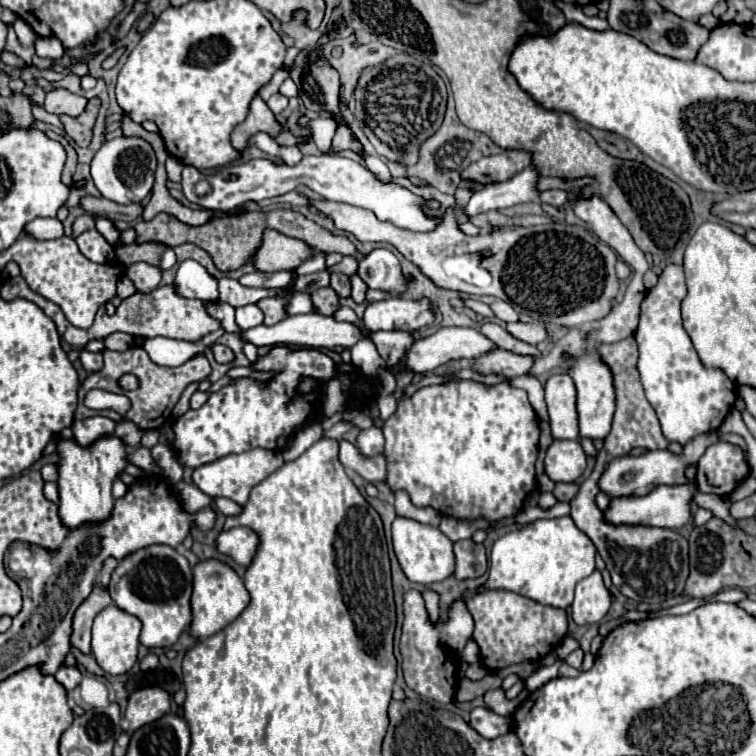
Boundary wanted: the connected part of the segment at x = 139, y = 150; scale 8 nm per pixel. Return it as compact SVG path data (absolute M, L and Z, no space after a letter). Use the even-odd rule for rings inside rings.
M120 136L106 140L90 162L90 176L100 194L118 204L142 202L152 190L154 172L156 172L156 154L152 146L138 136Z

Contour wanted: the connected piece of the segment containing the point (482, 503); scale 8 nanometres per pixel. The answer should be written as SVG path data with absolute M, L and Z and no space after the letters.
M474 380L446 382L420 388L412 398L398 400L398 410L384 422L388 460L388 488L406 490L416 506L444 506L450 516L462 520L514 516L528 492L536 486L534 464L538 458L538 418L524 390L508 384L486 386Z

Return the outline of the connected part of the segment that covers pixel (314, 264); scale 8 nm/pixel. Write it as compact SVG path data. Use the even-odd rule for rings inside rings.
M314 251L313 255L296 268L298 275L307 275L326 270L325 256L323 252Z

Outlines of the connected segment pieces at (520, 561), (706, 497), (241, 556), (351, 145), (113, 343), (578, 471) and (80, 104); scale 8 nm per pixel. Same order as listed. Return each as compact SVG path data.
M570 516L536 520L500 536L494 542L488 580L478 586L476 592L510 590L546 606L568 608L574 600L574 586L594 572L594 556L594 544L582 530L576 528Z
M696 494L692 502L696 502L698 506L702 506L706 510L710 510L716 518L724 518L730 526L737 526L736 521L732 520L730 514L728 514L728 508L730 508L730 500L728 498L724 502L724 498L722 496L716 496L716 494Z
M238 526L228 532L220 532L216 544L222 554L232 556L242 566L250 566L252 558L256 556L260 538L254 530L250 530L246 526Z
M338 126L338 132L336 132L336 136L334 136L334 140L332 140L332 150L334 152L340 152L340 150L354 150L356 154L360 154L362 150L364 150L364 146L358 142L358 140L354 140L354 136L352 136L352 132L346 128L346 126Z
M114 332L114 334L104 338L104 344L106 344L108 350L128 350L130 346L134 346L134 336L122 334L122 332Z
M554 440L544 456L544 472L552 482L576 482L586 468L586 454L578 440Z
M56 88L56 90L48 92L46 100L44 100L44 108L48 112L52 112L52 114L68 114L72 118L82 114L86 104L88 104L88 100L84 96L72 94L72 92L64 90L64 88Z

